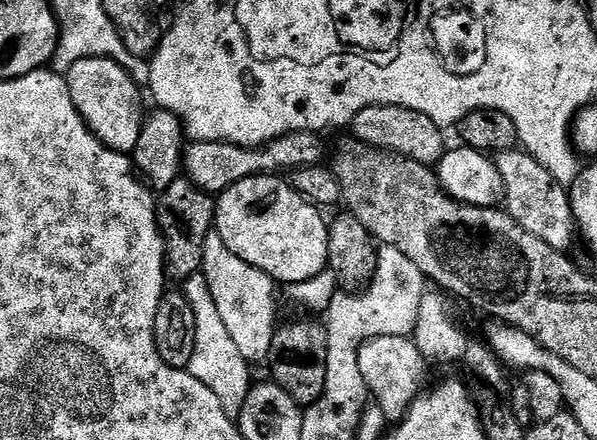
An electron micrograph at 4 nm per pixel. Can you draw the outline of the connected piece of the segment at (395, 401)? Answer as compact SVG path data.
M381 336L364 343L358 352L361 375L366 379L370 397L390 422L401 421L409 406L420 397L427 380L429 362L410 337Z

